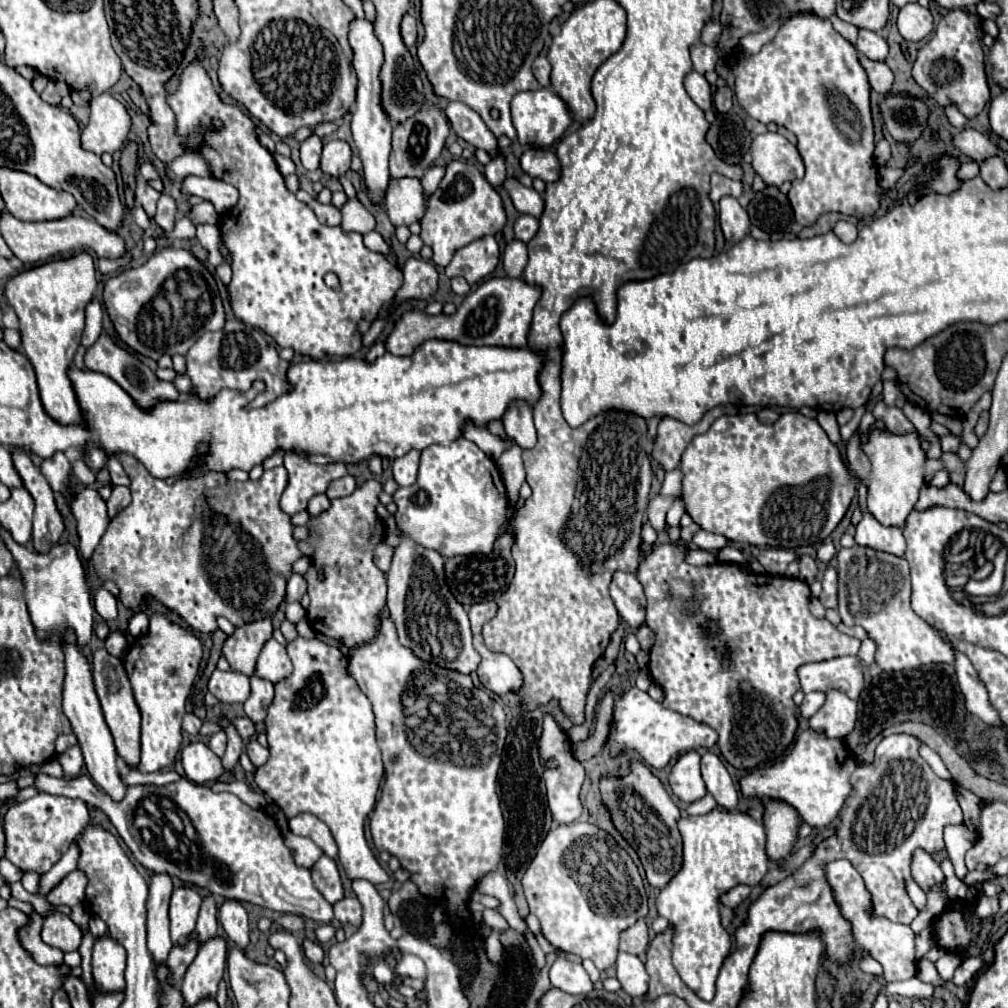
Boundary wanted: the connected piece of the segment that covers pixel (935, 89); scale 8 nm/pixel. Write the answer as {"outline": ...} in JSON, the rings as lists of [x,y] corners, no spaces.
{"outline":[[[966,9],[948,11],[936,25],[934,35],[918,51],[918,59],[912,69],[914,81],[930,97],[934,97],[942,107],[956,105],[958,111],[968,119],[976,117],[990,99],[990,87],[984,69],[984,51],[980,45],[982,35],[980,15]]]}

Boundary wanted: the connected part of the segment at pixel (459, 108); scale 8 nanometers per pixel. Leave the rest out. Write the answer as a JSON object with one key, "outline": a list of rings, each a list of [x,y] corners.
{"outline":[[[448,103],[444,113],[446,113],[446,117],[448,117],[448,121],[450,121],[450,125],[458,137],[462,137],[466,143],[470,143],[478,149],[492,153],[494,157],[498,155],[496,137],[484,125],[484,121],[480,119],[480,115],[476,111],[472,111],[464,103]]]}

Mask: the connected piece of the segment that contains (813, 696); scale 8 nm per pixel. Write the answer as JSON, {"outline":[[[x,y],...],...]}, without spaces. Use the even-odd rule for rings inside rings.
{"outline":[[[816,691],[816,693],[808,693],[808,695],[804,697],[802,705],[800,705],[800,715],[806,717],[806,719],[810,719],[810,717],[824,705],[824,699],[826,699],[826,695],[820,693],[820,691]]]}

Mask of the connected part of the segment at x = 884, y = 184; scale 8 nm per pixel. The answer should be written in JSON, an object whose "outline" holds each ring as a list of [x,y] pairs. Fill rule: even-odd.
{"outline":[[[883,166],[879,168],[879,185],[883,190],[892,188],[903,174],[903,168],[890,168]]]}

